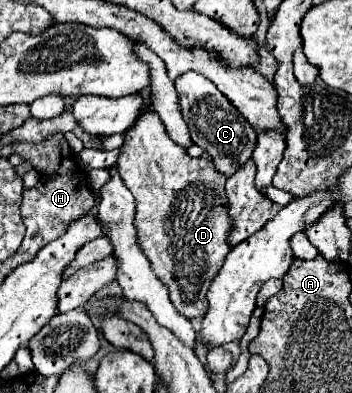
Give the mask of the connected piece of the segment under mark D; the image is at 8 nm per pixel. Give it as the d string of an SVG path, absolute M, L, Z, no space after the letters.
M149 106L143 108L135 124L125 130L123 136L125 142L119 148L121 154L117 160L117 170L123 178L123 184L135 196L135 228L141 250L149 258L155 276L169 288L169 298L173 306L185 318L203 316L209 308L205 302L207 288L231 250L231 246L227 244L227 236L233 230L233 218L229 216L229 202L225 198L225 174L215 168L213 160L209 160L209 154L203 154L201 158L191 158L181 146L177 146L169 138L159 116Z

